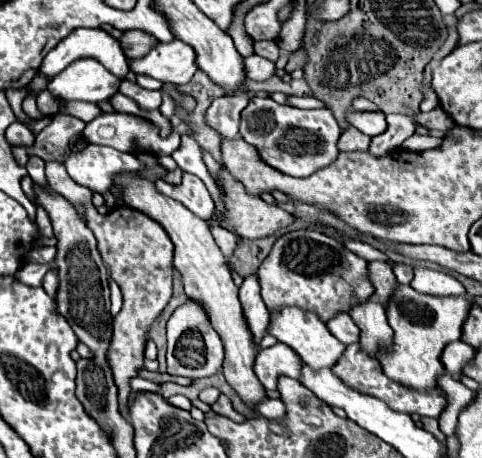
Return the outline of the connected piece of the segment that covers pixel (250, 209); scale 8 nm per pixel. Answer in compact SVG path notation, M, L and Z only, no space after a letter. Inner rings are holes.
M220 168L220 176L214 178L214 182L220 188L222 202L224 202L224 214L216 220L216 224L230 230L230 232L234 232L236 236L240 236L244 240L248 240L248 238L256 240L256 238L270 236L270 234L286 228L288 224L292 224L292 214L284 212L276 204L266 204L260 196L250 196L244 190L244 186L226 168Z

